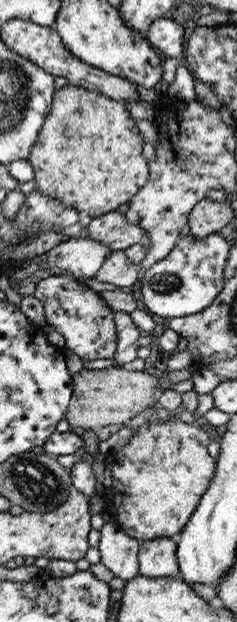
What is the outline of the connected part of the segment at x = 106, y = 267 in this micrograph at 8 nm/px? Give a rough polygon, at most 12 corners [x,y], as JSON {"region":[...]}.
{"region":[[111,251],[94,278],[115,287],[137,281],[138,265]]}

